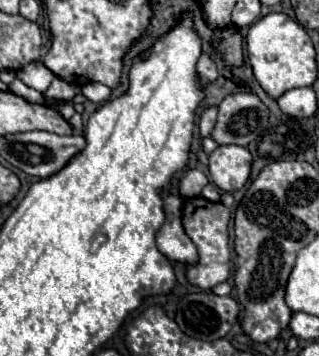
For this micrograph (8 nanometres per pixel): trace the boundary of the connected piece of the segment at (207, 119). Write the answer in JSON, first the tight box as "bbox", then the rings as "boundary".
{"bbox":[199,106,217,136],"boundary":[[[209,106],[201,112],[199,116],[199,132],[201,136],[209,136],[213,126],[215,126],[215,120],[217,120],[217,108],[215,106]]]}

